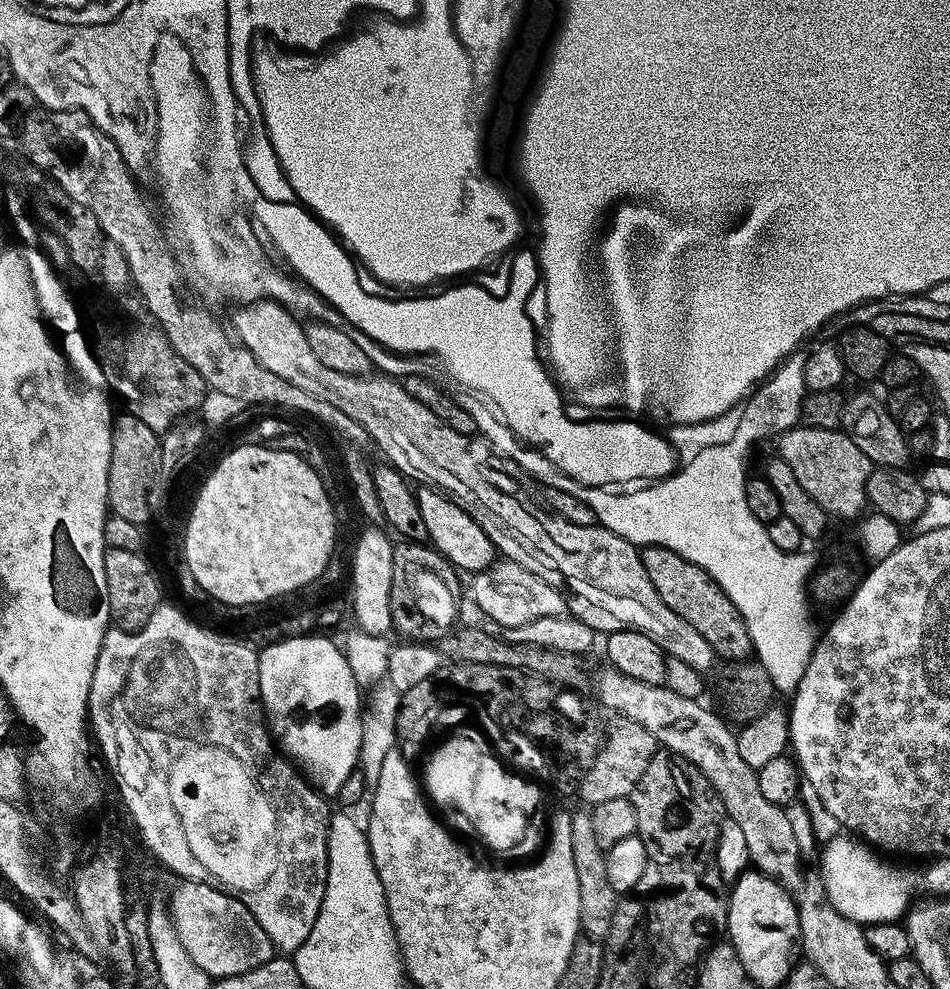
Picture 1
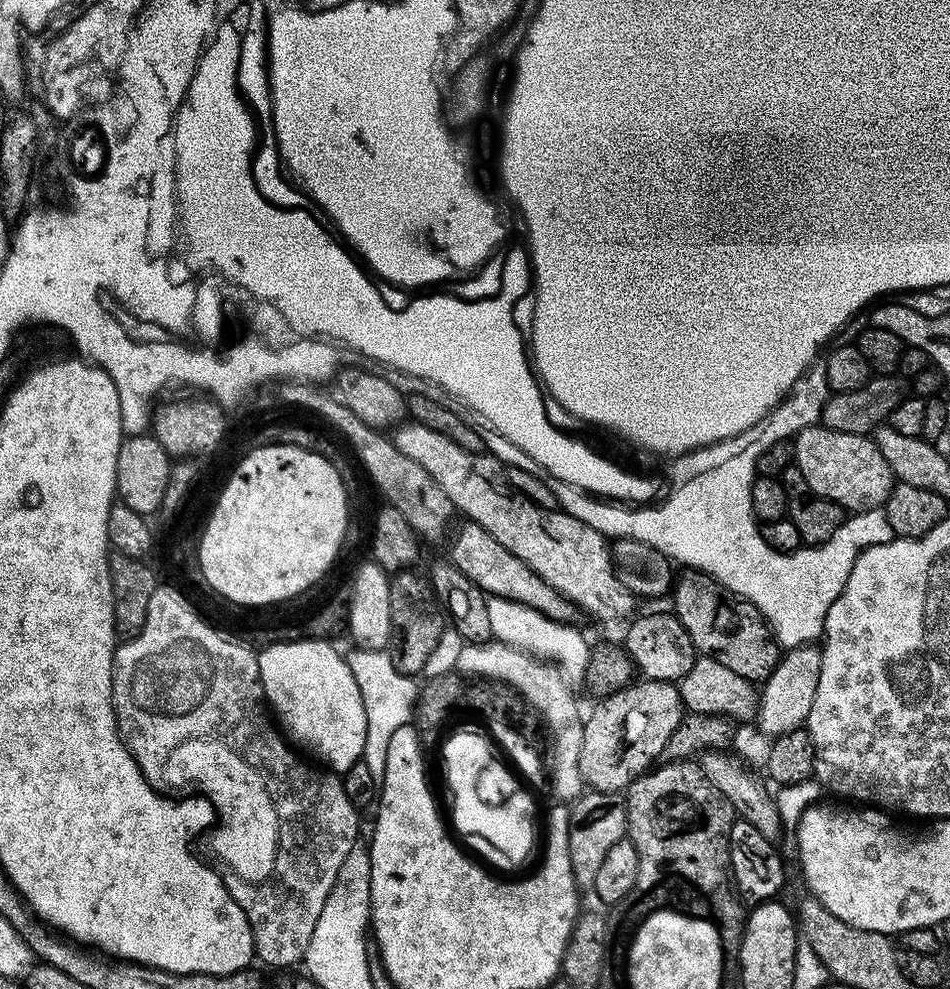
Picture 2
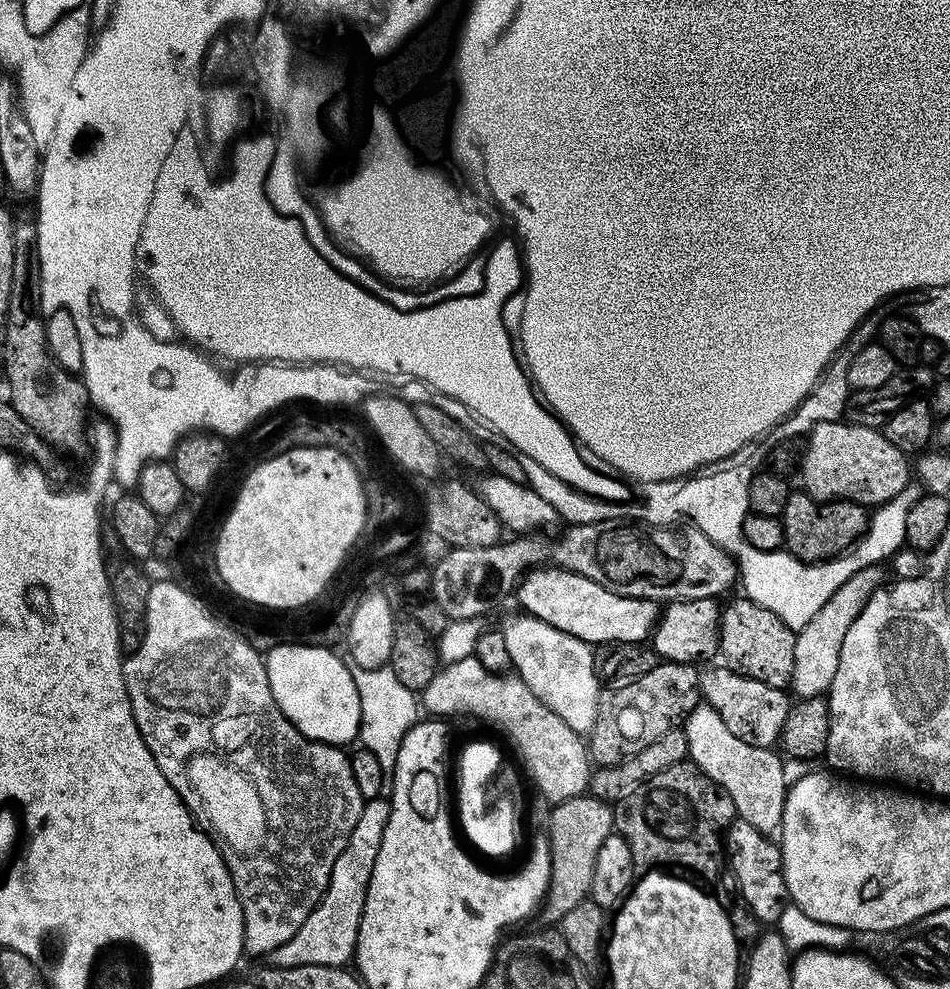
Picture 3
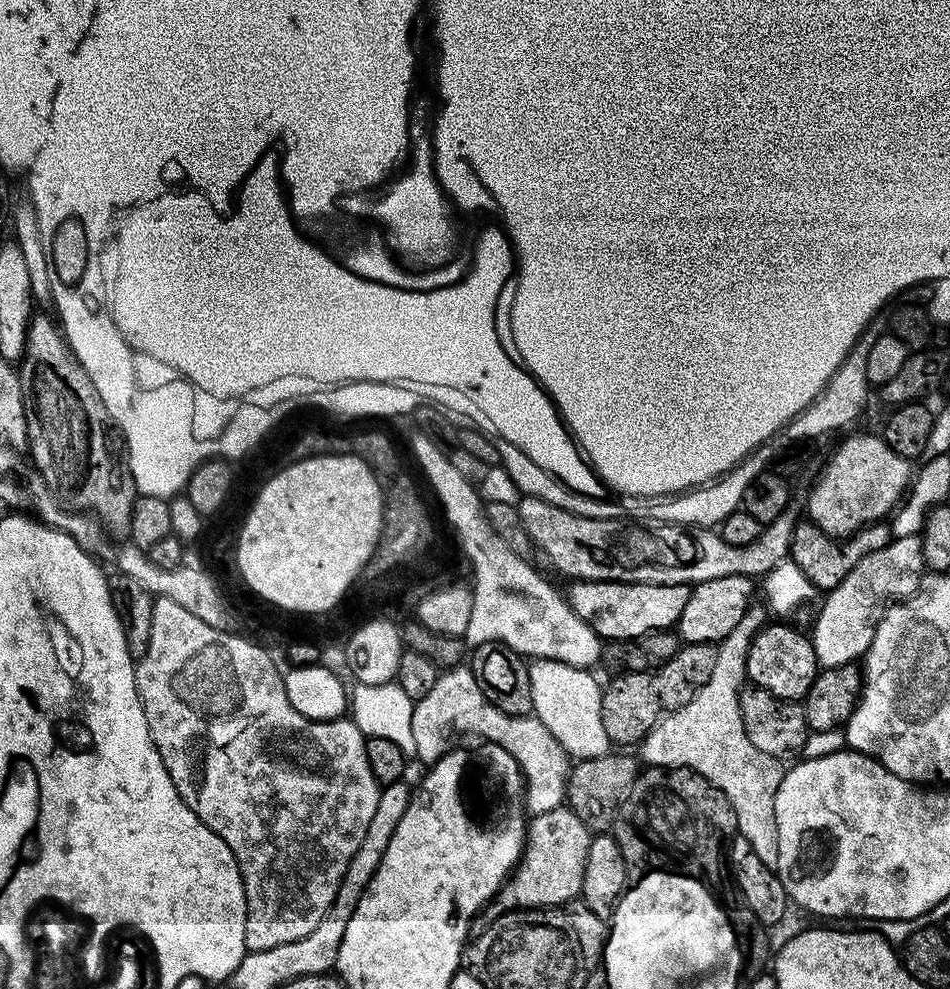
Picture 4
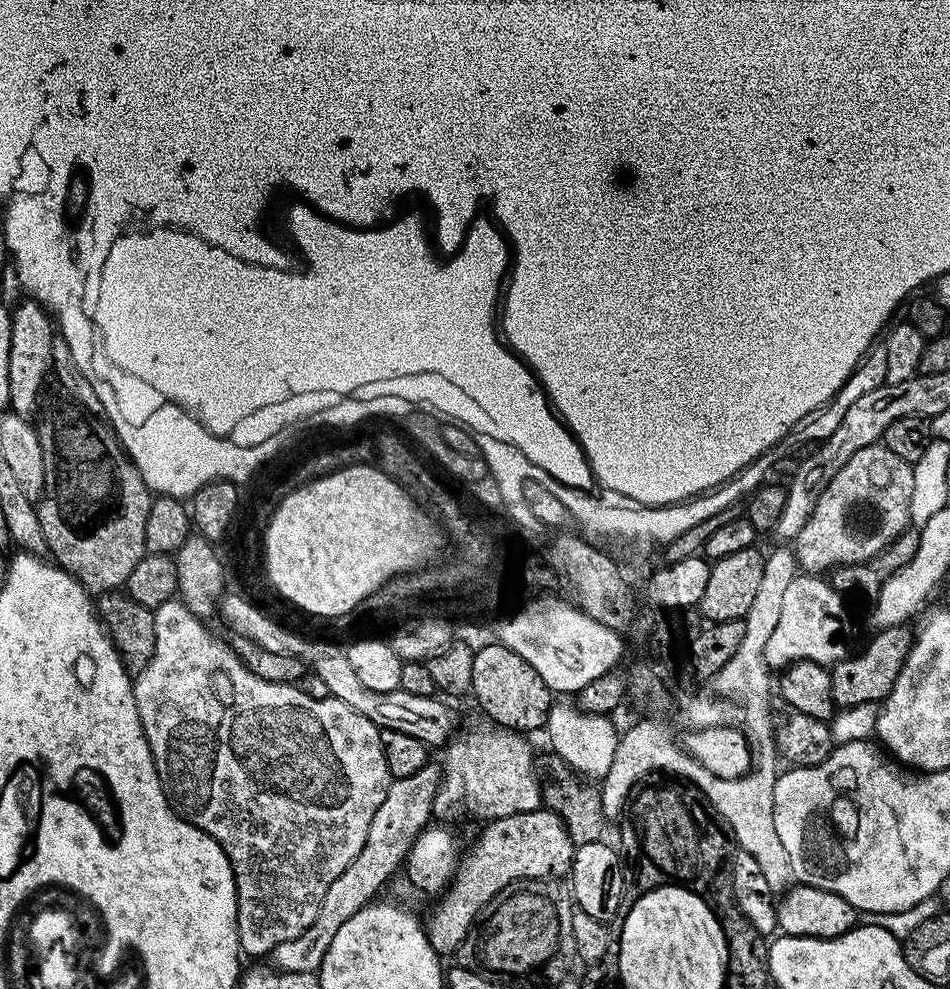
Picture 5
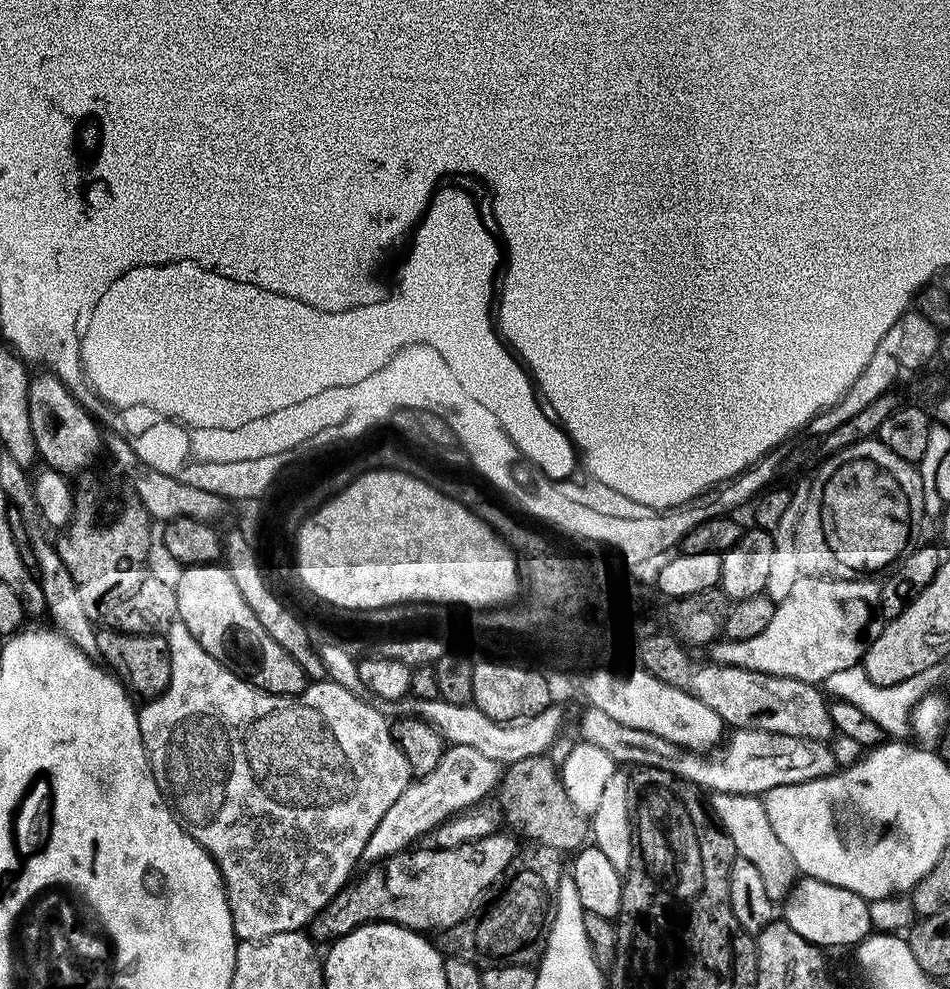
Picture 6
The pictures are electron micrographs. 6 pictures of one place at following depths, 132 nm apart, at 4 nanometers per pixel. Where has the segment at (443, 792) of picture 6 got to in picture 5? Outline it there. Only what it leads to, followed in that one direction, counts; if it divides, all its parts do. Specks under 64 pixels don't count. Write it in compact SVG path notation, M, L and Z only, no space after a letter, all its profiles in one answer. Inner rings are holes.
M429 762L424 764L422 770L418 770L416 774L392 781L387 788L385 801L378 806L378 811L370 822L369 833L362 850L326 890L326 897L322 900L317 918L298 938L282 942L282 946L278 946L270 953L271 963L277 969L292 973L319 971L321 960L329 950L330 943L334 942L339 927L377 897L375 895L390 876L399 866L401 869L417 837L429 825L431 821L429 818L433 815L433 800L440 788L441 775L441 765Z

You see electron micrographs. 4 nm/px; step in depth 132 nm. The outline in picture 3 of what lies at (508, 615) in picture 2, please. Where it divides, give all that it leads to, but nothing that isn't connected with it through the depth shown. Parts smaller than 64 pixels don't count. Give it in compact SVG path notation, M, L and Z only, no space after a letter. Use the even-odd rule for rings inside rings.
M520 614L517 620L503 625L502 631L506 638L506 650L510 650L512 668L526 682L529 690L545 706L554 710L554 714L558 714L558 718L562 718L570 730L581 734L591 733L602 691L601 681L595 672L593 645L527 614Z

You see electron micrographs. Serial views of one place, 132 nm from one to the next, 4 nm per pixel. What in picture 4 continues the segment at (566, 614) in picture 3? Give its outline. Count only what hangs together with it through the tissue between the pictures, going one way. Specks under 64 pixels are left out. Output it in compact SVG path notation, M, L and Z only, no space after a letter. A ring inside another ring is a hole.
M581 580L571 586L566 599L574 614L608 642L636 642L649 633L671 629L679 621L690 591L687 584L619 584L613 580Z

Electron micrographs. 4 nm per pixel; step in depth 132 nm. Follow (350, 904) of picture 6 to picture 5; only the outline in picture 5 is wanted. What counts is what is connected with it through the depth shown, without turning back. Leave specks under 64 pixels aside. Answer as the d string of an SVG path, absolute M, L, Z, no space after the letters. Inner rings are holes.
M541 806L532 812L519 812L503 816L497 820L489 820L483 825L480 837L468 848L468 853L459 857L455 873L450 883L443 889L440 901L432 908L428 920L426 916L426 931L428 941L432 943L432 949L441 958L451 957L466 938L468 931L472 929L472 923L476 916L506 886L510 886L519 880L547 880L549 878L564 878L569 875L572 866L572 853L574 845L568 836L566 826L558 818L558 814L548 811Z

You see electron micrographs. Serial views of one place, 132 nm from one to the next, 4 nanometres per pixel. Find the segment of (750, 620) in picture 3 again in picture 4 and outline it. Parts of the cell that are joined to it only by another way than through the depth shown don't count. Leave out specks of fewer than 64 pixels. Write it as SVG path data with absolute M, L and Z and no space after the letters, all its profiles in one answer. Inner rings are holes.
M768 622L752 637L752 645L746 658L746 668L747 679L755 687L770 690L770 694L783 700L803 701L810 686L816 680L818 671L812 637L807 631L799 632L788 624Z

